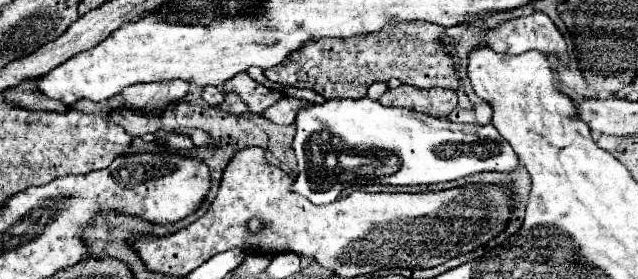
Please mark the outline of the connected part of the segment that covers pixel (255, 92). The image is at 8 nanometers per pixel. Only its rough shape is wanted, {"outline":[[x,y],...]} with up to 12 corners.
{"outline":[[246,72],[226,80],[250,112],[262,114],[286,96],[254,82]]}

